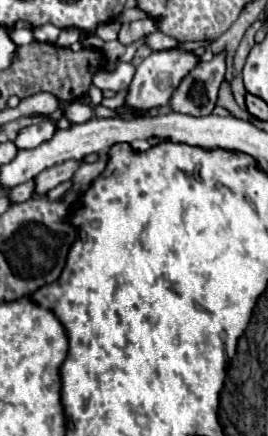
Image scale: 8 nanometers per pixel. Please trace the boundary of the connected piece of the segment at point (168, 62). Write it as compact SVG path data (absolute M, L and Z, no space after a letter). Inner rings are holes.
M155 51L151 53L135 71L135 77L129 85L129 95L125 105L129 107L129 113L143 113L151 107L161 107L165 103L169 103L171 93L179 87L179 81L197 65L197 57L193 53L187 51Z

